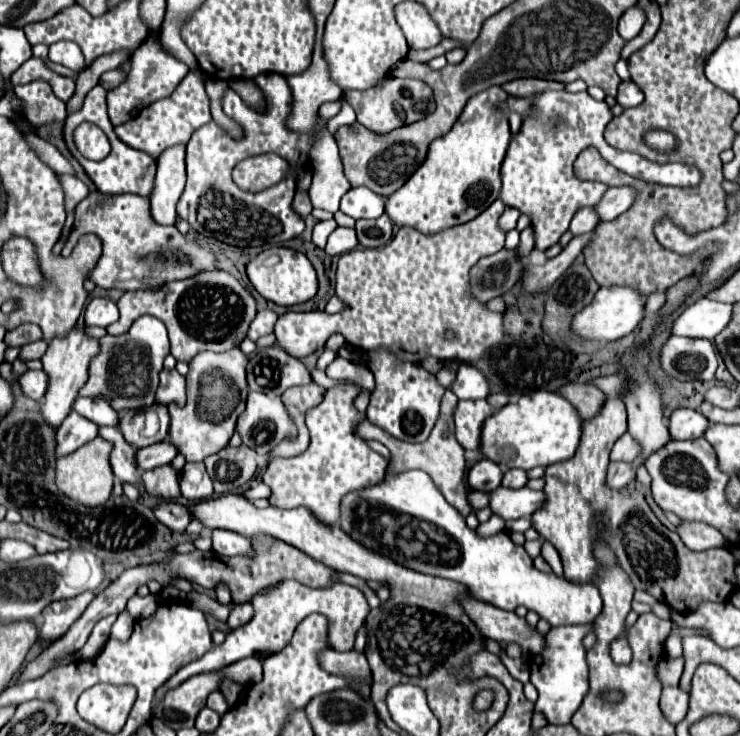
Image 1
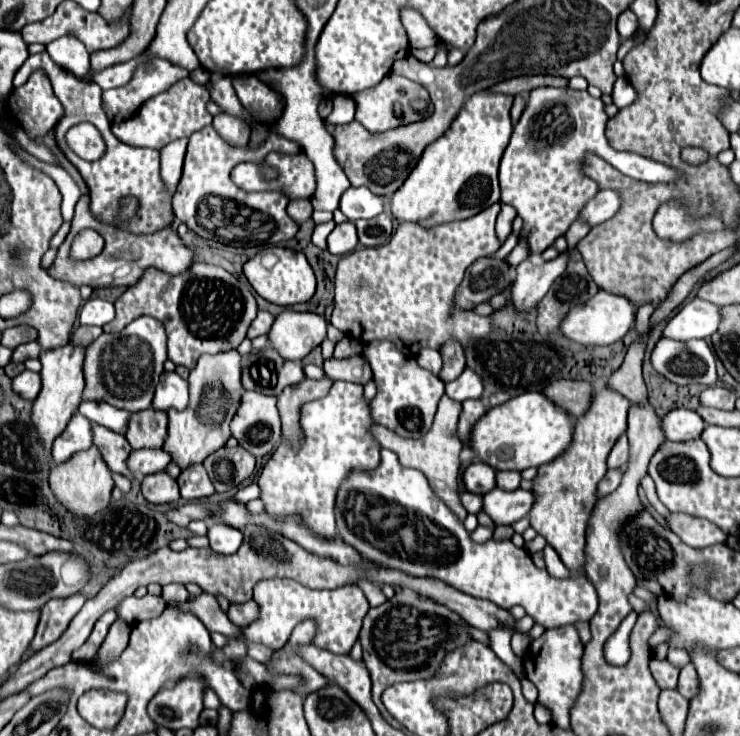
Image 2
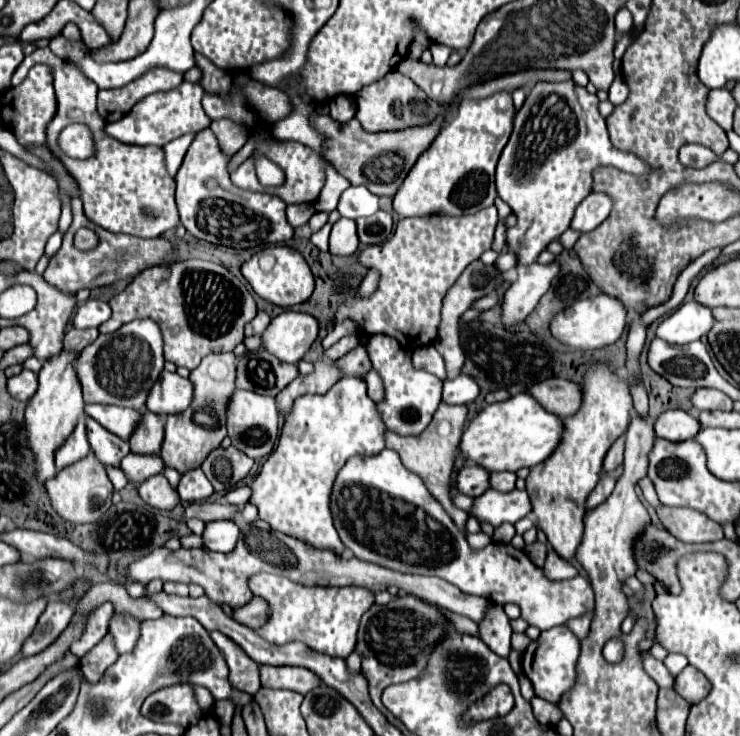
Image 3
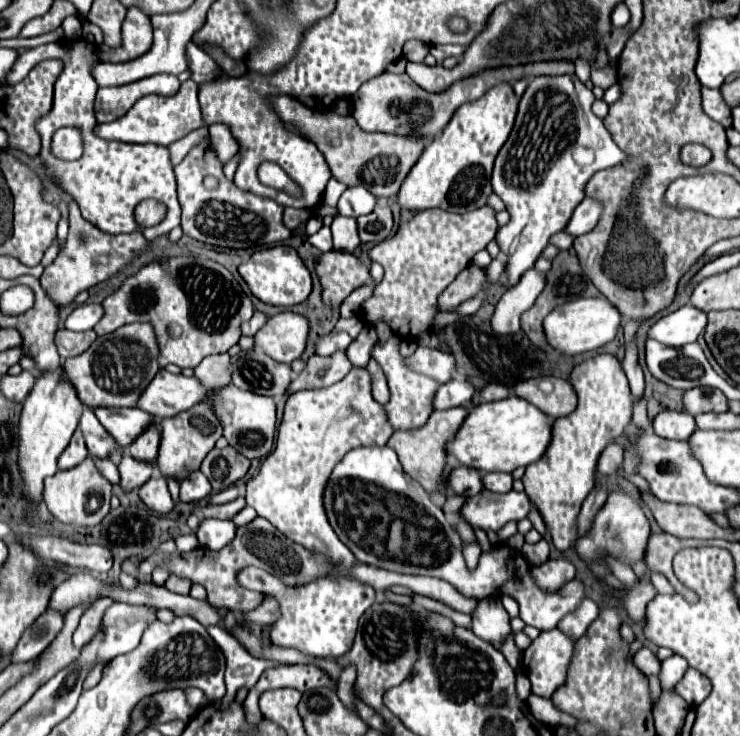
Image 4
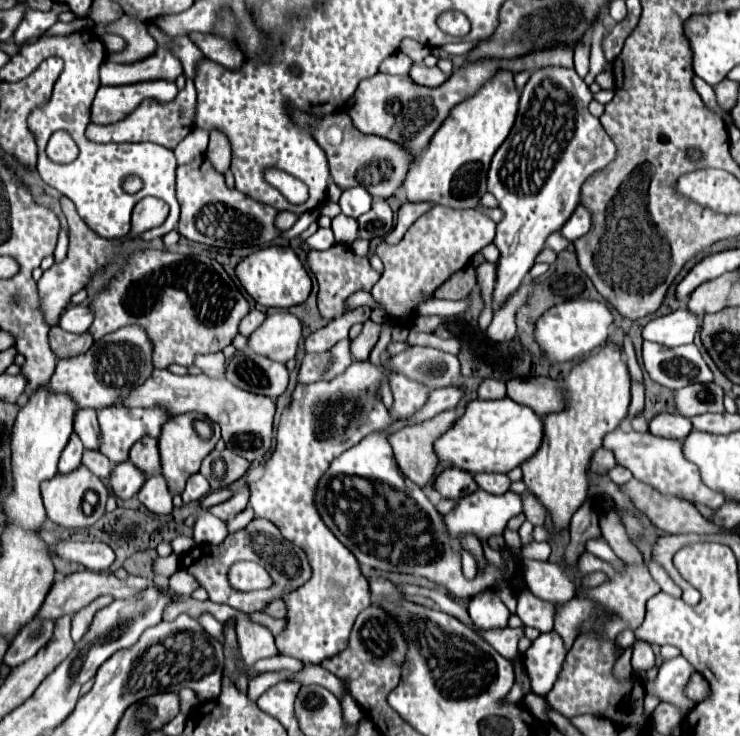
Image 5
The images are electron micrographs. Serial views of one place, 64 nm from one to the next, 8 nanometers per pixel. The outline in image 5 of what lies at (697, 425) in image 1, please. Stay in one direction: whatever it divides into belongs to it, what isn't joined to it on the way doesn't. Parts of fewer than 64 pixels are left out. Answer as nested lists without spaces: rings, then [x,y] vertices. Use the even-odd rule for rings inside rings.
[[[664,412],[650,422],[650,432],[660,438],[674,438],[684,440],[692,432],[692,422],[682,414]]]

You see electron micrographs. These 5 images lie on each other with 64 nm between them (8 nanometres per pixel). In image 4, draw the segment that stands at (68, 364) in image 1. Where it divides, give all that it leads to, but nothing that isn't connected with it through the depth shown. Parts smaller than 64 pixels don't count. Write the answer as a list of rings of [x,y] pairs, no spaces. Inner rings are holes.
[[[62,364],[56,370],[40,372],[20,416],[20,472],[24,472],[24,482],[32,498],[40,498],[44,478],[56,474],[56,458],[68,446],[74,430],[78,428],[82,412],[84,404],[80,402],[76,388],[64,378]]]

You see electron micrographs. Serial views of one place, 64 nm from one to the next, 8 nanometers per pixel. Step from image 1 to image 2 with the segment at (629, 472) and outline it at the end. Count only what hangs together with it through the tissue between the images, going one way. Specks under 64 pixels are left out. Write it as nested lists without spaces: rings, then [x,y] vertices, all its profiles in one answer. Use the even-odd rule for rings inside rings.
[[[612,468],[612,470],[608,470],[606,476],[604,476],[604,480],[600,482],[600,498],[606,496],[606,494],[610,494],[610,492],[614,492],[614,490],[620,486],[622,476],[624,476],[624,472],[622,472],[620,468]]]

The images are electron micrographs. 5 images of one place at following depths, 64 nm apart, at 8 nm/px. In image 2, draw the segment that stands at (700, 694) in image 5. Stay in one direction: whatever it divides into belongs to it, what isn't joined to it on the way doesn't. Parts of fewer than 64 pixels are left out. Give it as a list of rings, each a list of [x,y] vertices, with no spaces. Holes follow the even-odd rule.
[[[690,660],[690,662],[682,668],[682,672],[680,672],[678,692],[680,692],[684,698],[688,698],[688,700],[696,694],[696,670],[694,670],[692,660]]]

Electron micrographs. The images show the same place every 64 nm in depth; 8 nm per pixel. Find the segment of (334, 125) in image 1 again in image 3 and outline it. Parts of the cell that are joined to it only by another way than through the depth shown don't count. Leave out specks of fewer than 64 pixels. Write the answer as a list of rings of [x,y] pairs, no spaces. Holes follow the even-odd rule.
[[[338,96],[330,100],[330,116],[338,122],[348,122],[354,118],[354,102],[348,96]]]

